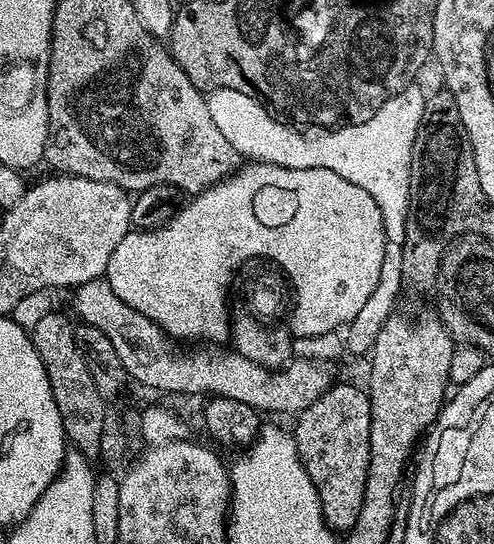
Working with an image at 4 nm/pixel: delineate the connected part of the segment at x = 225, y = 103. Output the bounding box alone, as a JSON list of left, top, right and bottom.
[207,85,427,247]

